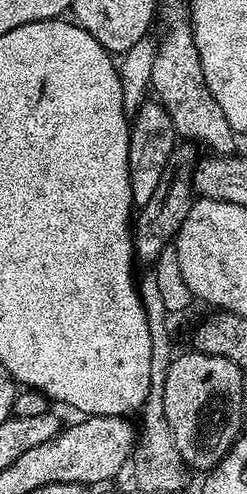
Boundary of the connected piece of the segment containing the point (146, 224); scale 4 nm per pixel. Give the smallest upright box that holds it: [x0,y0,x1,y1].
[132,143,198,266]

